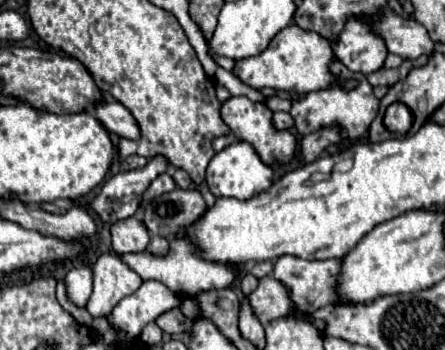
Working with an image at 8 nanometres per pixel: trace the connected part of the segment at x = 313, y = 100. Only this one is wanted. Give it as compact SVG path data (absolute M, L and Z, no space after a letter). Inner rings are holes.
M334 59L330 63L330 73L338 79L356 79L358 85L350 91L344 91L340 85L334 85L334 87L310 91L300 101L292 101L290 115L294 119L294 127L298 129L300 135L308 135L312 131L320 131L320 127L336 127L338 125L340 131L344 131L344 135L340 135L342 139L356 141L356 139L364 137L368 127L372 125L372 119L376 117L376 111L380 105L380 99L374 95L372 85L366 81L366 77L362 73L348 71L338 59Z

